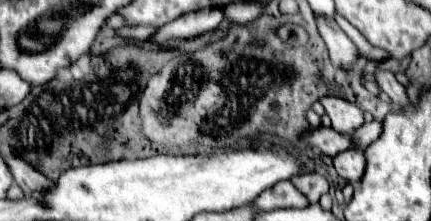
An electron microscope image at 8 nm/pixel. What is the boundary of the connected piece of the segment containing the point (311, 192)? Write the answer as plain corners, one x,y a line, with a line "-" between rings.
301,174
293,178
293,184
309,203
316,203
329,190
329,182
321,174

